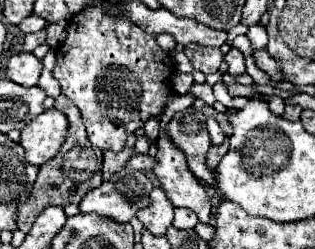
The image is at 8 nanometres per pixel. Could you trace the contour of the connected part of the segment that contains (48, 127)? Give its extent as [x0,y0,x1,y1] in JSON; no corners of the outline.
[20,110,68,166]

